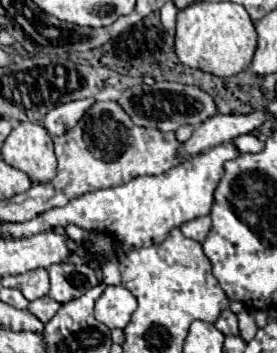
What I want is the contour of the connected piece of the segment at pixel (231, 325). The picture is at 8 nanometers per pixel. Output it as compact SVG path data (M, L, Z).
M223 309L219 319L215 321L215 327L223 333L223 335L239 335L237 331L237 315L229 309Z

